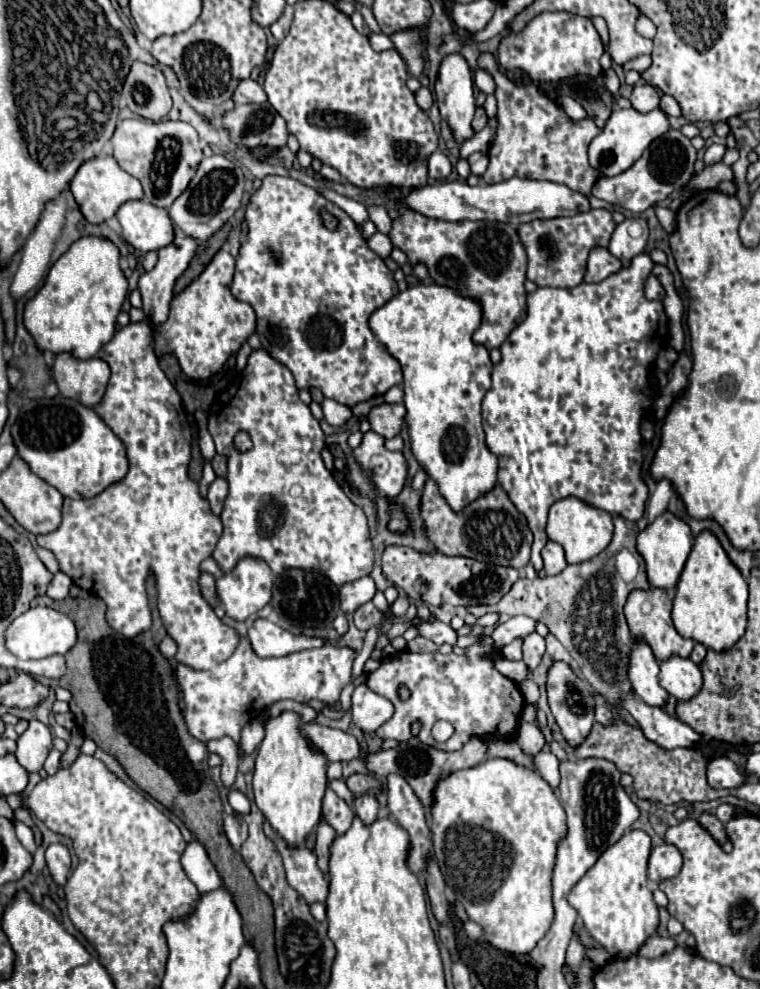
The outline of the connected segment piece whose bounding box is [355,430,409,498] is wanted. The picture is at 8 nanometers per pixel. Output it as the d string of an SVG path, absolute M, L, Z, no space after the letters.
M367 432L359 448L355 448L355 458L359 466L371 476L377 492L381 496L395 498L401 494L407 480L407 460L403 452L391 452L385 448L385 438L377 432Z

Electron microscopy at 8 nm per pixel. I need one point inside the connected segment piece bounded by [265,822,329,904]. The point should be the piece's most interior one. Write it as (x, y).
(300, 863)

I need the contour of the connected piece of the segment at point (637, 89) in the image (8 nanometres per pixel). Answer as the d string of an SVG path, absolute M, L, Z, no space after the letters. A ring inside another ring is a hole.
M635 84L633 94L631 94L629 100L631 100L631 104L637 112L651 112L653 108L659 106L661 94L651 84Z

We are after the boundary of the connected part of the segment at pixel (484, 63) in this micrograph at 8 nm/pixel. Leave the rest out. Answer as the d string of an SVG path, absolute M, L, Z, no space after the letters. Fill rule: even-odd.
M483 52L479 56L479 68L487 70L493 80L495 80L495 98L497 98L497 134L495 140L489 148L489 166L487 172L483 174L483 180L487 184L497 184L501 180L509 180L513 176L517 178L529 178L529 180L549 180L549 182L559 182L569 186L571 190L577 190L585 196L591 194L591 188L599 176L599 172L589 164L587 158L587 148L591 144L591 140L601 132L597 128L597 124L593 124L593 120L585 118L585 120L571 120L563 108L549 98L545 92L541 92L537 88L537 84L527 84L527 86L517 86L513 84L497 66L497 60L493 58L493 54Z

